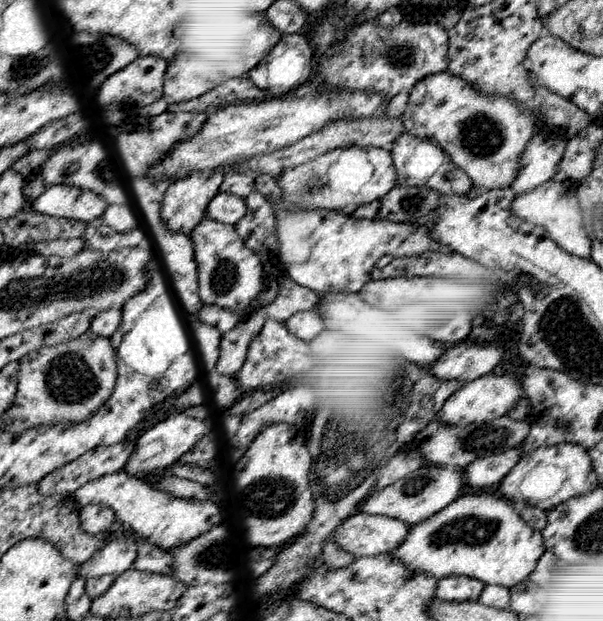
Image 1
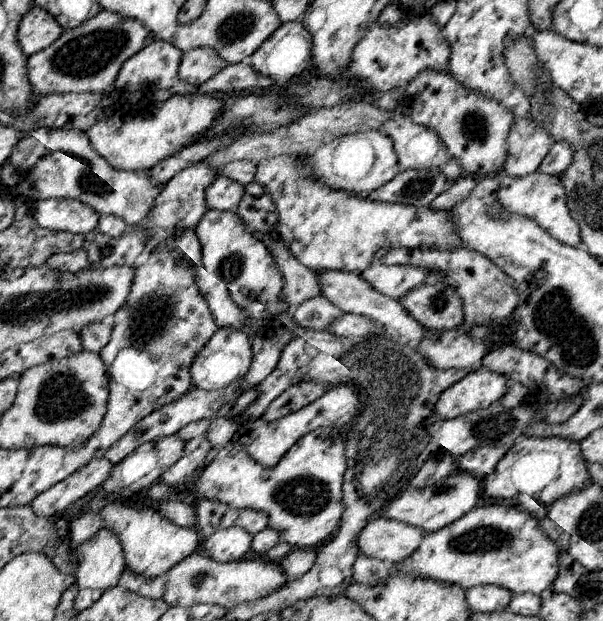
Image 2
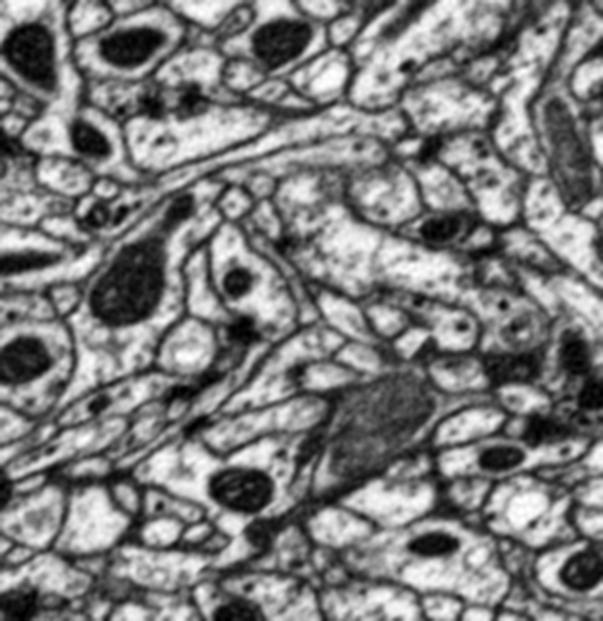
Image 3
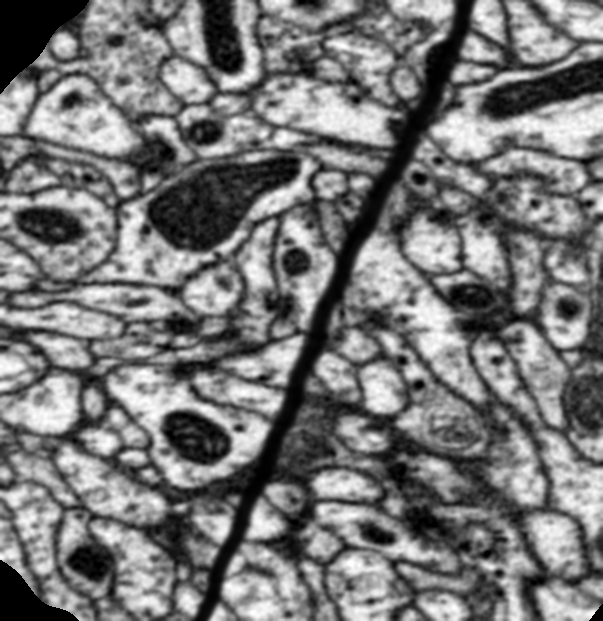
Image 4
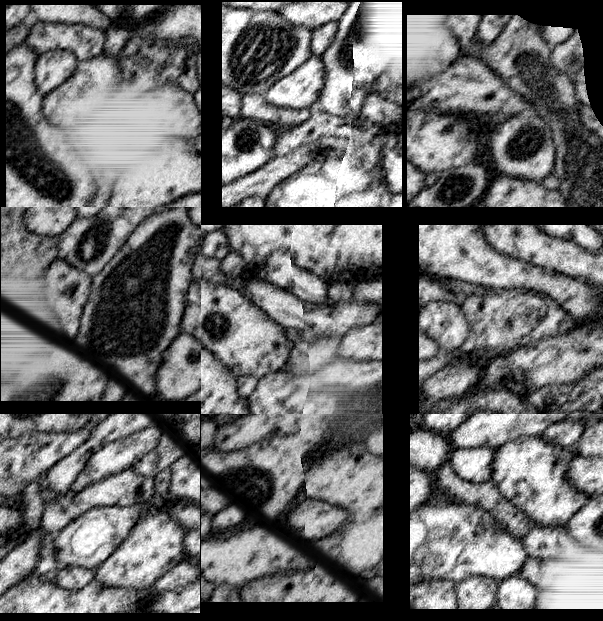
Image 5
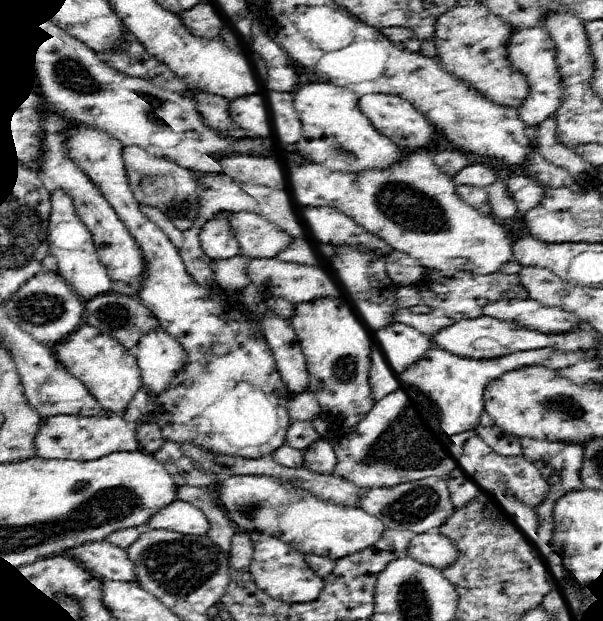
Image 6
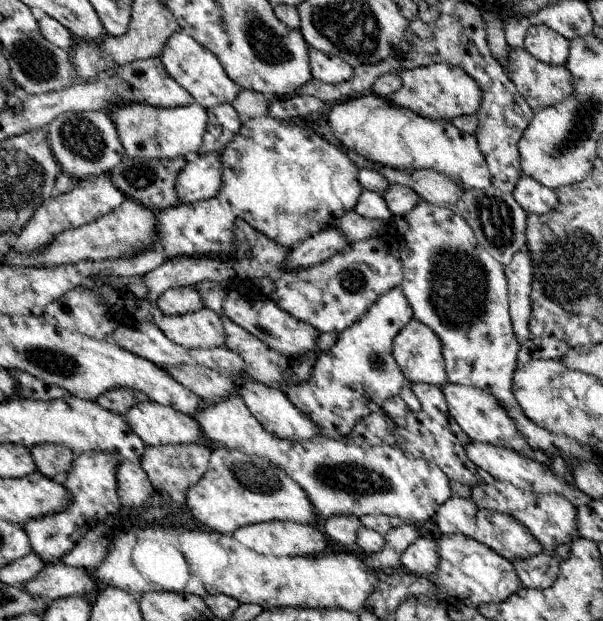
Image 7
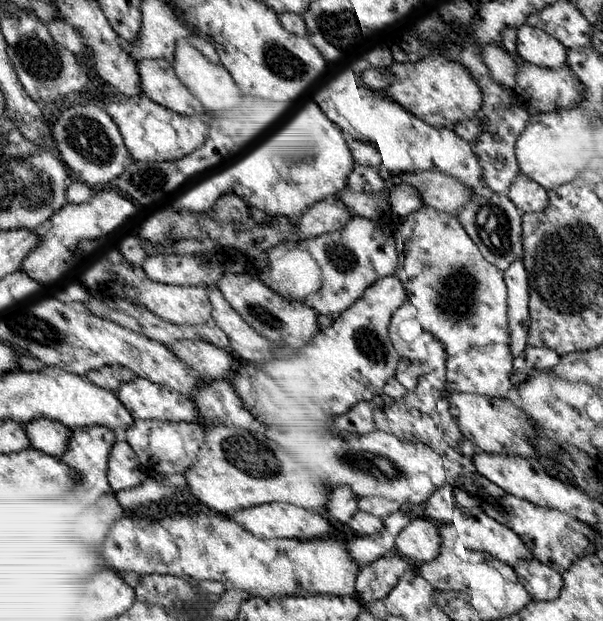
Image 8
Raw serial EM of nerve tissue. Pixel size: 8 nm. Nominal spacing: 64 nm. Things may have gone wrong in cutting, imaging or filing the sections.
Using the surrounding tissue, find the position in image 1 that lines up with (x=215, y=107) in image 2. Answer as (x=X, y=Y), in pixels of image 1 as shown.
(x=209, y=122)

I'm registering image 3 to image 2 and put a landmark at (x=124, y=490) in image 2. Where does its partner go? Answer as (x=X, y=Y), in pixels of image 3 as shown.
(x=72, y=458)

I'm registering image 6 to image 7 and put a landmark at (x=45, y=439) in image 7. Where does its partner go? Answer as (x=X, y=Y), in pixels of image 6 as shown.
(x=190, y=33)

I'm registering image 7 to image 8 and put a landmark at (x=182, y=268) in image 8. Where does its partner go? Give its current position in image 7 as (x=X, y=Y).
(x=194, y=295)

